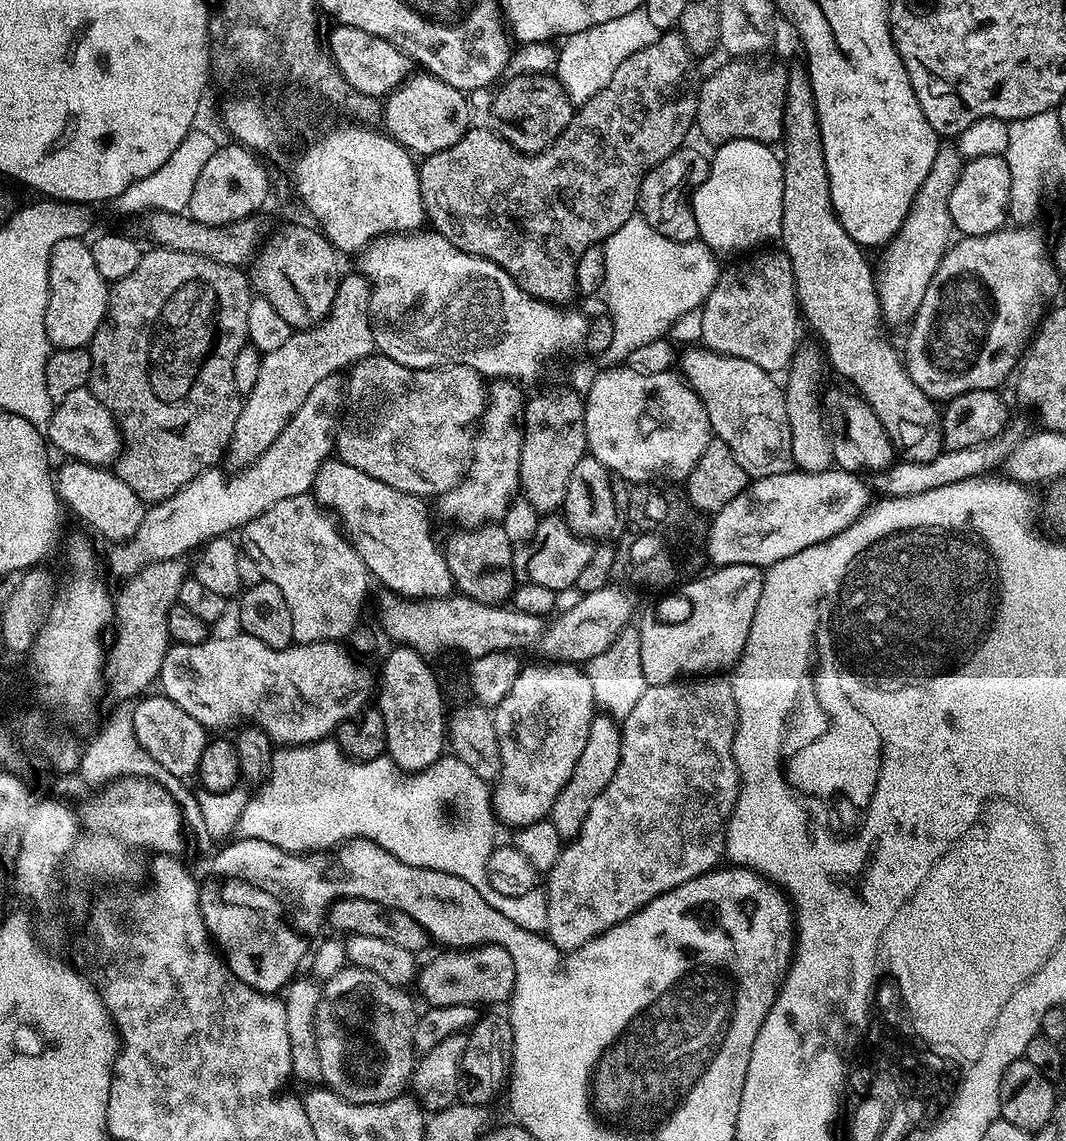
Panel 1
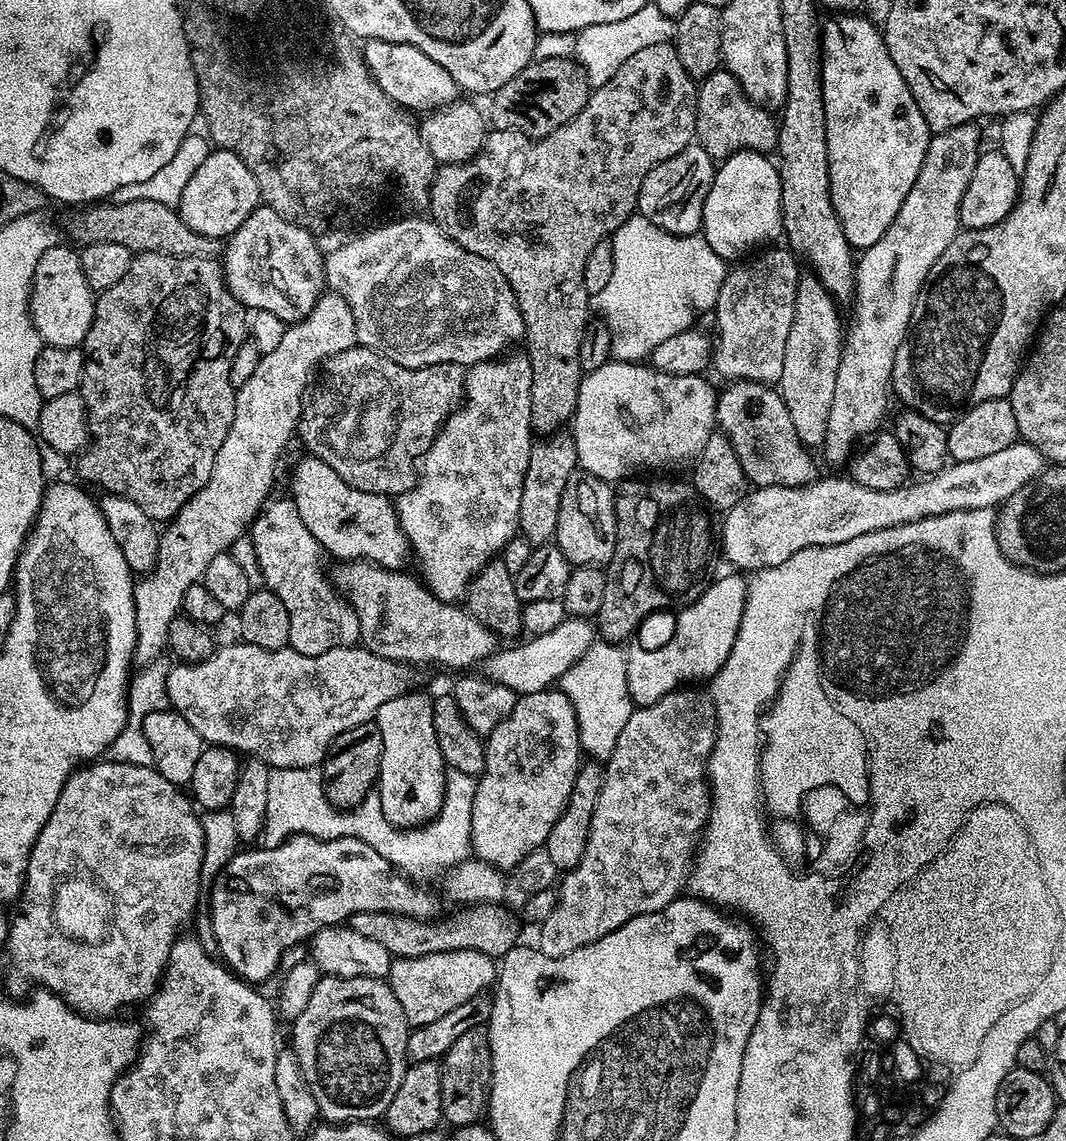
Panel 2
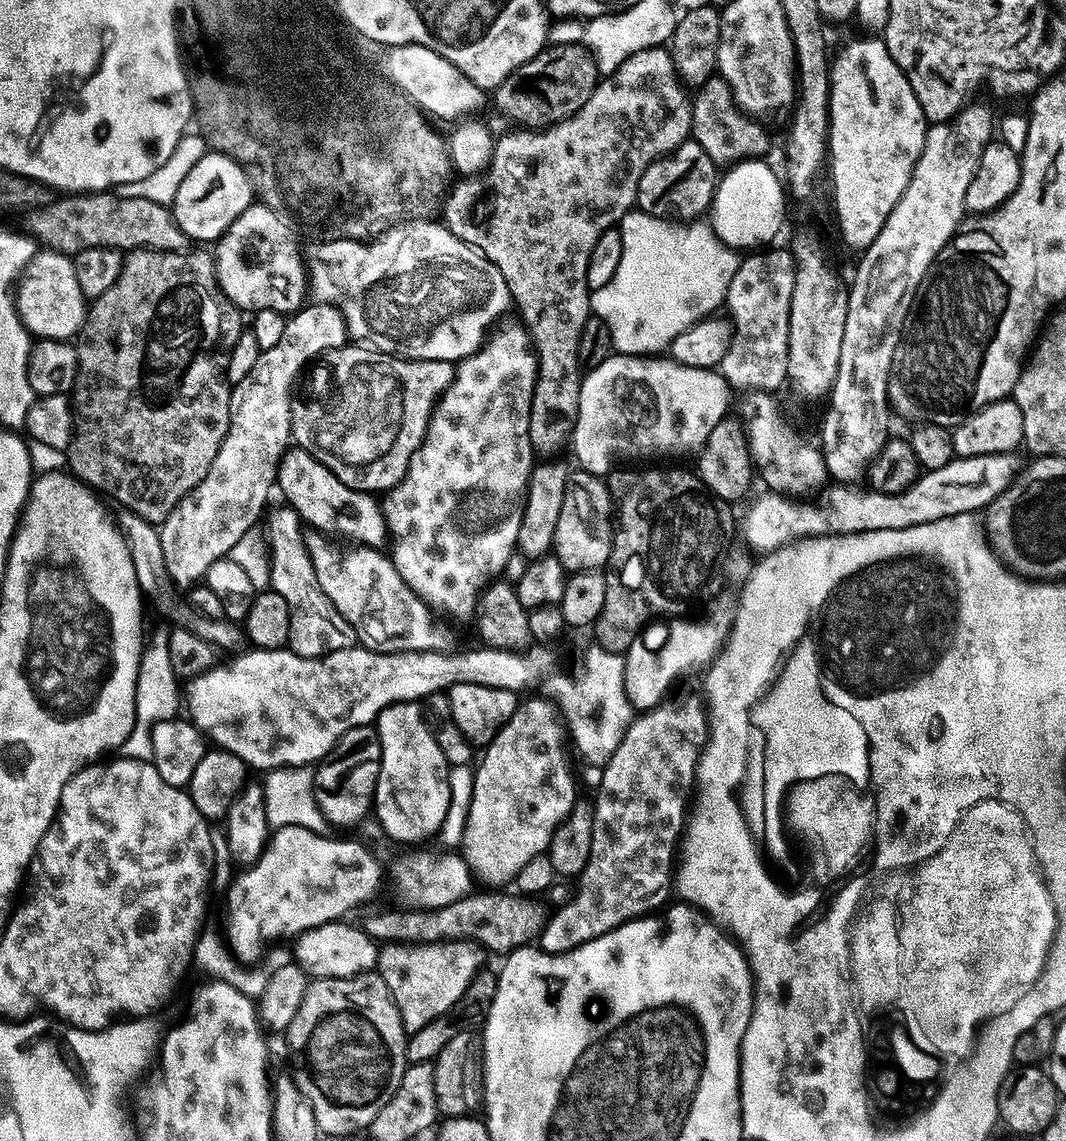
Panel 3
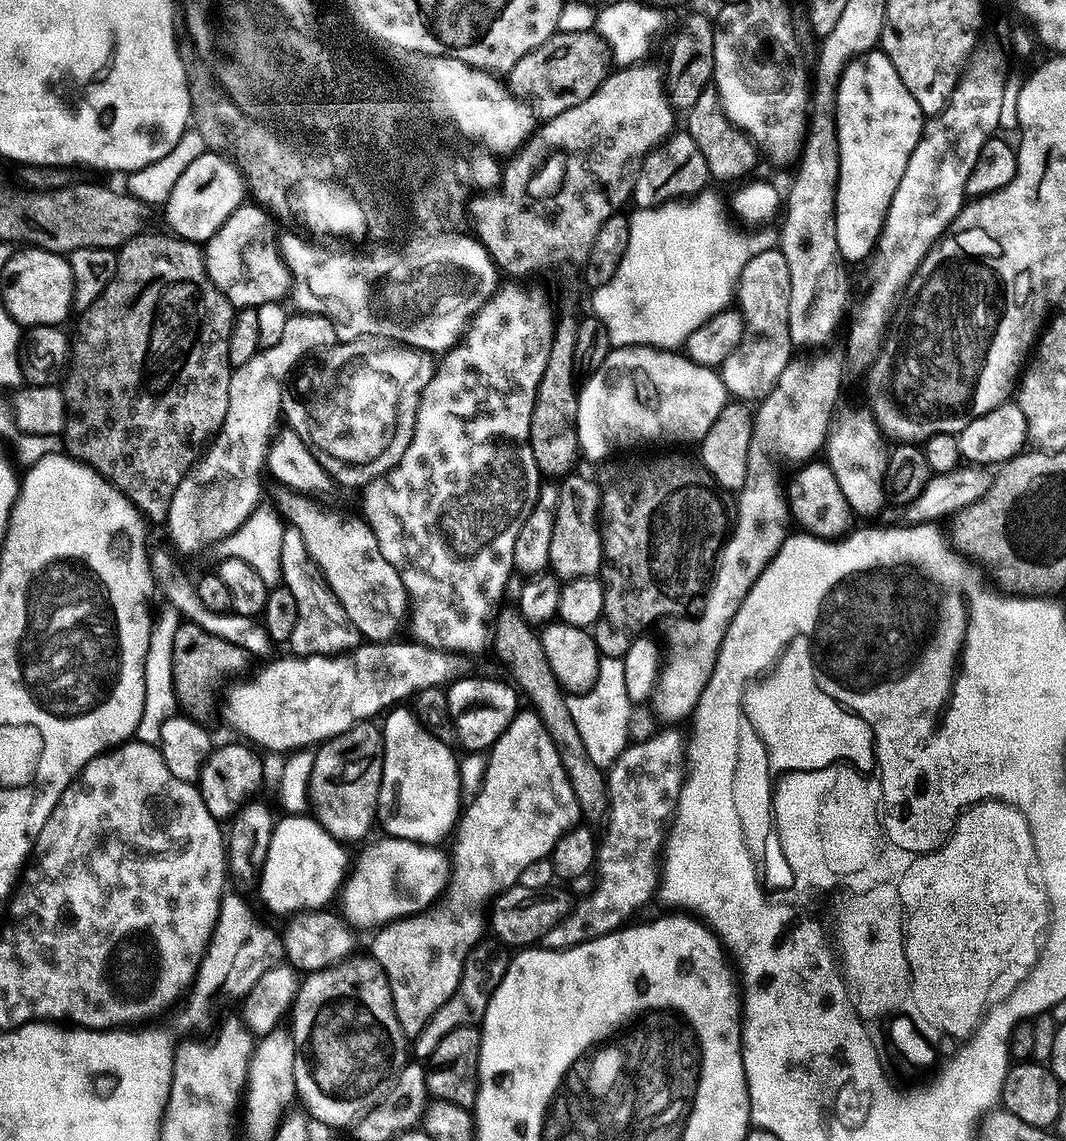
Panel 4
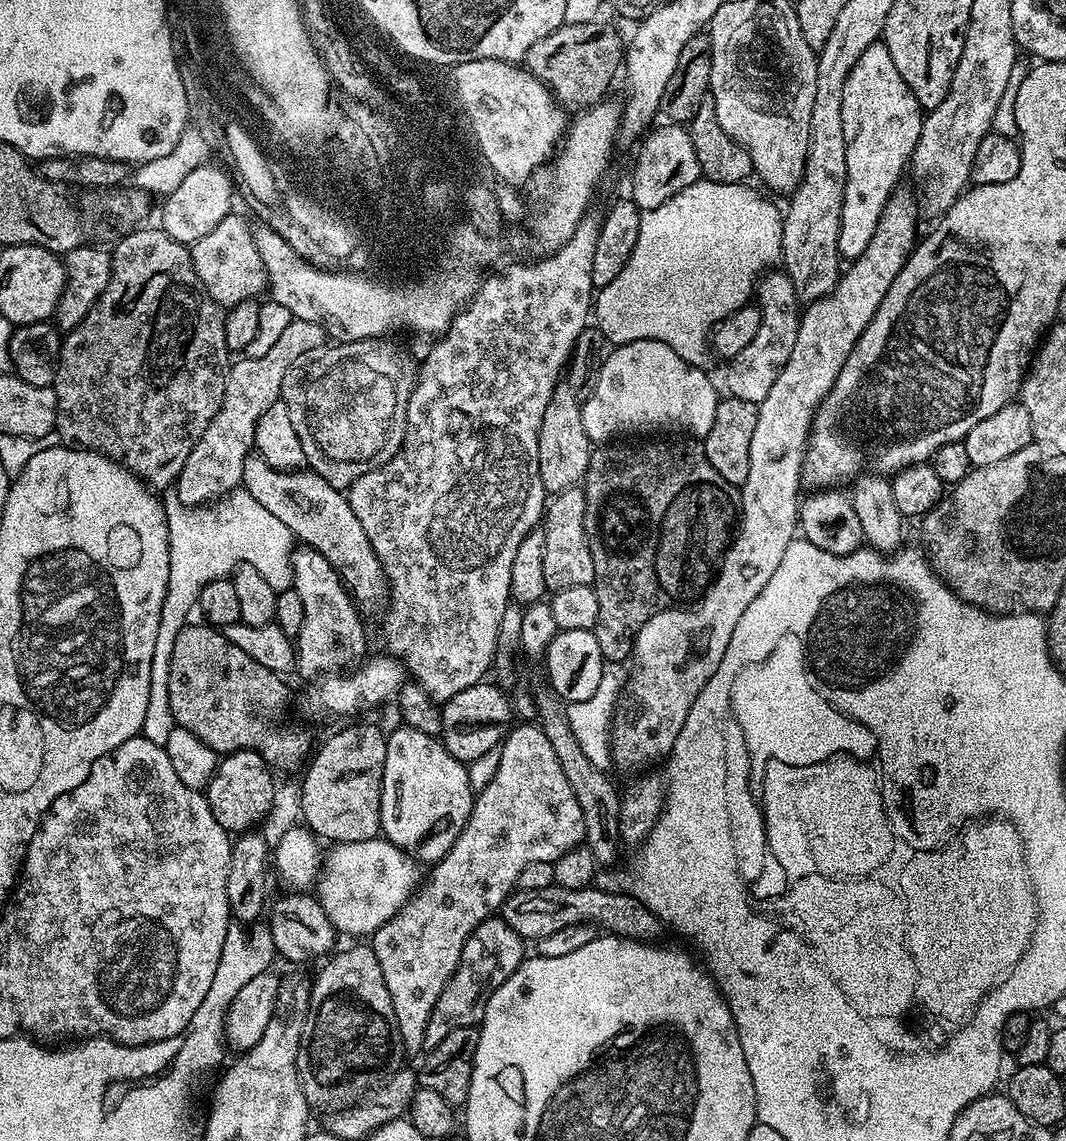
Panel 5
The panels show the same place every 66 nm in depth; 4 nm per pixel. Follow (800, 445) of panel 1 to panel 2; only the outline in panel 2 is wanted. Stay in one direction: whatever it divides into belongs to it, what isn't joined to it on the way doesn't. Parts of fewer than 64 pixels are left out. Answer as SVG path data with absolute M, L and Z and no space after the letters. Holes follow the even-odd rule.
M801 275L800 285L796 288L794 322L790 326L790 338L786 338L786 358L782 358L778 391L788 407L798 438L812 450L823 445L840 369L842 332L840 336L840 312L836 304L837 297L816 275Z

